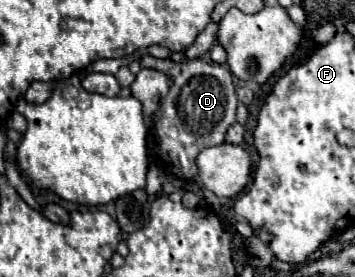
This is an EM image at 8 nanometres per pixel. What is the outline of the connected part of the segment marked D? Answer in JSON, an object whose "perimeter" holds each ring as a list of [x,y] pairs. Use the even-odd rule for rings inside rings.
{"perimeter":[[[150,55],[142,57],[142,67],[152,67],[166,71],[174,83],[170,93],[160,103],[160,109],[154,117],[155,133],[159,139],[160,161],[162,167],[176,177],[196,179],[198,167],[196,157],[204,147],[222,145],[226,139],[226,131],[232,123],[236,123],[238,97],[232,81],[232,73],[218,63],[206,63],[202,59],[170,63],[170,59],[154,59]],[[172,67],[172,73],[170,73]],[[194,163],[194,171],[192,171]]]}

